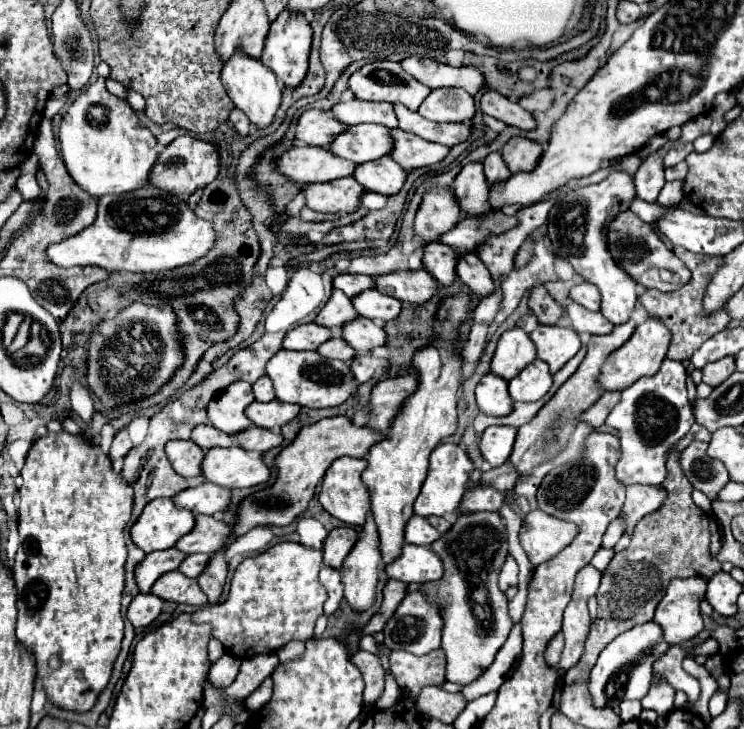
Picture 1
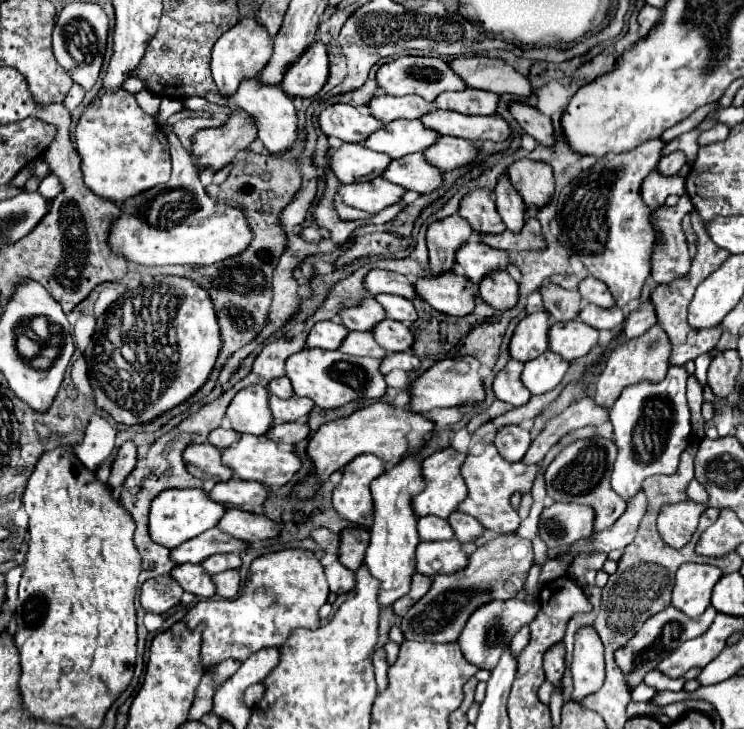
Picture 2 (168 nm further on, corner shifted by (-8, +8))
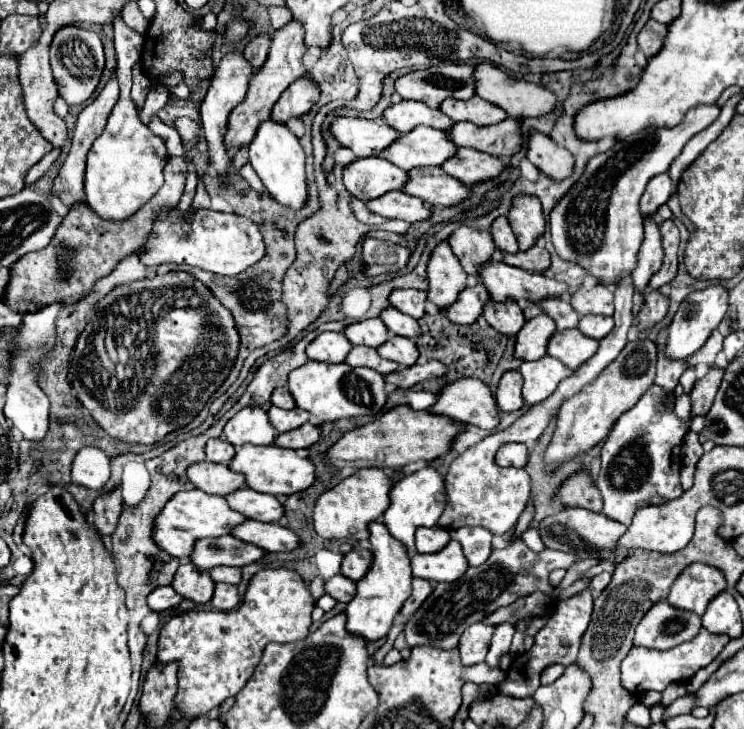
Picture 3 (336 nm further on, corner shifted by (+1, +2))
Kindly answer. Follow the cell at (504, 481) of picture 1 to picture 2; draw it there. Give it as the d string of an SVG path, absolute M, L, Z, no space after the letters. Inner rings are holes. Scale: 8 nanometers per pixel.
M583 398L575 404L571 404L563 414L559 414L547 422L545 430L531 442L527 454L523 456L521 462L539 464L545 458L545 454L549 452L549 448L553 444L557 444L557 440L561 436L565 436L571 430L583 428L583 426L599 426L607 420L607 414L609 414L609 410L599 406L597 402L593 402L593 398Z

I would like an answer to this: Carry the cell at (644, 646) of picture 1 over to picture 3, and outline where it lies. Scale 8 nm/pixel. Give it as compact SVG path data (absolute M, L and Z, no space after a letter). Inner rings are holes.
M668 600L654 604L636 626L634 646L666 650L686 640L692 640L702 628L700 616L674 608Z

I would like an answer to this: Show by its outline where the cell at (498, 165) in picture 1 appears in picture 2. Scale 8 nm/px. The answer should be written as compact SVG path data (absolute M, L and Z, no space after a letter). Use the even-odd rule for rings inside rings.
M507 174L499 176L493 192L495 192L497 210L499 210L505 226L511 232L519 232L525 224L525 218L523 218L525 202L523 202L523 198L519 198L519 192L515 190L515 186L511 186L511 180Z

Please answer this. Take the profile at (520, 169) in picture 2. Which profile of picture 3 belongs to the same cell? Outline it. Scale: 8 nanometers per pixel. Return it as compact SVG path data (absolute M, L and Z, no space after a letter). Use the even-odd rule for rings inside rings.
M518 196L508 214L508 222L518 238L520 250L524 252L536 244L546 228L542 206L534 196Z

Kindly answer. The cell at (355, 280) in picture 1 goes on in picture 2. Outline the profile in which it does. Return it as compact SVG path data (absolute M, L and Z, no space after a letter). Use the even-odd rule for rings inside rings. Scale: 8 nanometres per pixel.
M373 268L373 270L367 272L363 286L371 296L377 296L381 292L383 294L397 294L397 296L403 296L403 298L415 296L415 288L413 288L411 278L395 274L395 272L379 270L379 268Z

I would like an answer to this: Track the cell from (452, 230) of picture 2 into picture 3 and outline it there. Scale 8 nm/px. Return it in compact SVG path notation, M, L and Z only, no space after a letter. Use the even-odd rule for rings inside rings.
M446 242L438 244L428 264L428 300L440 310L450 308L458 300L458 292L466 288L466 272Z

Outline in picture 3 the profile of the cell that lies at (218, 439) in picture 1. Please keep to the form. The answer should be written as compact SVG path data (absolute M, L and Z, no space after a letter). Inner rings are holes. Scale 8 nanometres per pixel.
M212 438L206 444L206 460L208 462L216 462L216 464L230 464L230 460L234 458L236 450L232 444L220 440L220 438Z

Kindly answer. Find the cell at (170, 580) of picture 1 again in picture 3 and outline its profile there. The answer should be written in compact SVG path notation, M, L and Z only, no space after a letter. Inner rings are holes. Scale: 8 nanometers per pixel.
M182 562L172 580L172 586L186 600L192 600L196 604L206 604L212 600L216 584L210 578L208 570L196 568L192 562Z

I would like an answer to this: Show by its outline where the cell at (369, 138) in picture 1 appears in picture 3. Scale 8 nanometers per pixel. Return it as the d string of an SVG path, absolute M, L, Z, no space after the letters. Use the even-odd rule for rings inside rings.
M418 126L386 148L382 158L390 160L398 168L412 170L420 166L442 166L444 160L456 156L456 152L458 148L446 136L446 132L434 130L430 126Z

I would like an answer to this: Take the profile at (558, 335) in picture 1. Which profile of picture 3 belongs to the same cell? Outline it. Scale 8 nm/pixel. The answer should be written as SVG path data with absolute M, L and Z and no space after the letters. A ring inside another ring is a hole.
M580 330L556 332L548 344L548 354L564 362L570 370L576 370L590 360L598 350L598 342L584 336Z

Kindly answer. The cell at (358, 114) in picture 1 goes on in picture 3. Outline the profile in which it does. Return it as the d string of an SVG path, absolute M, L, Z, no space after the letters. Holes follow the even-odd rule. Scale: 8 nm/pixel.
M402 100L398 104L392 104L384 112L384 122L396 128L400 134L406 134L422 124L436 130L448 130L450 126L454 126L454 122L442 110L428 108L426 104L416 100Z

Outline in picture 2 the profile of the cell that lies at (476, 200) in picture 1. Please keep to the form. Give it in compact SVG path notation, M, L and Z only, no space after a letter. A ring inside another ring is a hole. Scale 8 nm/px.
M473 188L467 192L459 204L459 216L465 218L479 234L501 234L505 230L493 194L487 188Z

